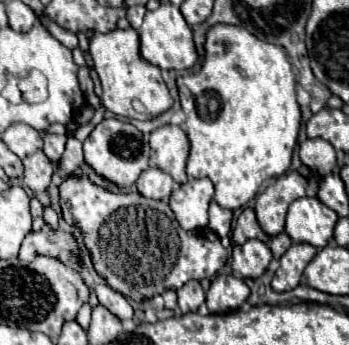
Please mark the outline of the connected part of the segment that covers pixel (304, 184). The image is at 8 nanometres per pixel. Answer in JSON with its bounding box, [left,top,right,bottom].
[254,171,318,235]

